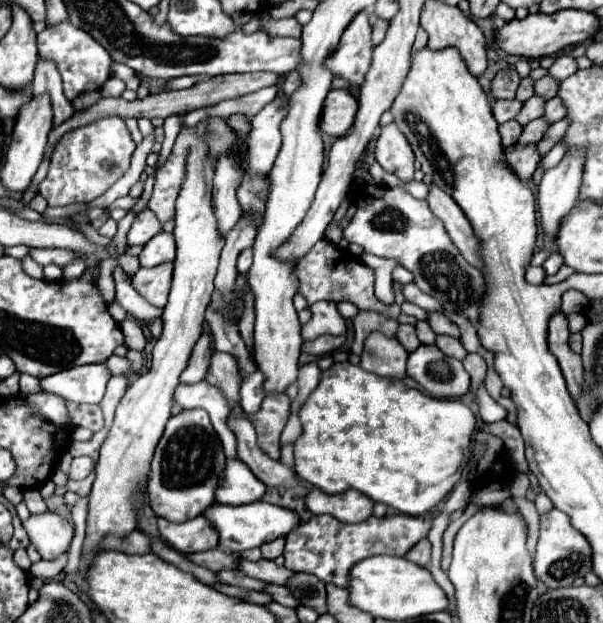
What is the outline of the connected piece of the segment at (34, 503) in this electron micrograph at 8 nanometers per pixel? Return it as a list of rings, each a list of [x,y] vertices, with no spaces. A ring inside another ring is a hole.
[[[38,488],[24,490],[24,502],[26,502],[30,514],[42,514],[42,512],[46,512],[46,502],[42,500]]]

